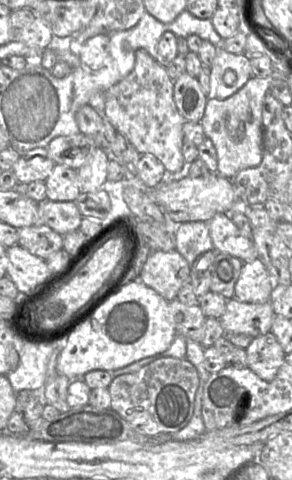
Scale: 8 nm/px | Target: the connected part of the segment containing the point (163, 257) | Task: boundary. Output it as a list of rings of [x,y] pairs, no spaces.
[[[176,250],[153,251],[143,265],[138,280],[147,287],[156,291],[167,301],[176,299],[180,289],[189,281],[190,265],[187,260]]]

